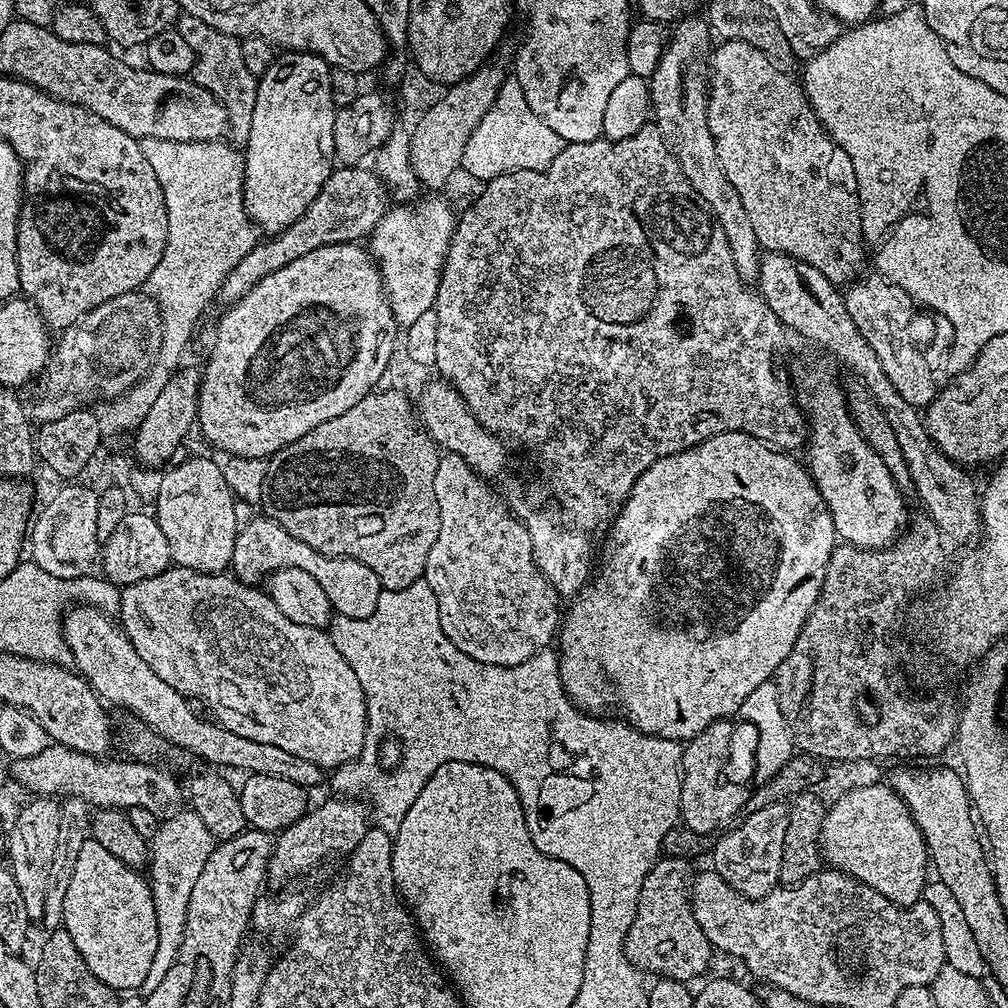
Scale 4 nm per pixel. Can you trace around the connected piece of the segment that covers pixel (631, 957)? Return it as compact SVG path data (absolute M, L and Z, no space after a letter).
M667 856L653 864L642 882L638 910L626 934L624 949L628 960L645 974L653 972L656 978L693 982L707 970L714 949L706 934L702 934L692 909L689 888L693 869L688 869L686 861Z

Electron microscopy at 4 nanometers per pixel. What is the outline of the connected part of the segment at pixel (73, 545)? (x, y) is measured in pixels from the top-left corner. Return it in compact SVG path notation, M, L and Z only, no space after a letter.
M68 482L48 500L44 509L35 513L30 524L30 560L54 578L76 579L89 575L97 567L102 551L98 538L99 491L80 482Z

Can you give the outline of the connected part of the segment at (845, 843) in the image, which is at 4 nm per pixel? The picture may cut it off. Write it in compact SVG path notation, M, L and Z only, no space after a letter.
M868 788L868 792L851 792L843 797L840 804L826 818L824 833L820 835L820 851L823 859L828 860L833 869L849 872L855 880L862 881L866 886L878 890L890 902L909 905L921 903L924 889L929 883L930 861L928 844L919 826L914 822L912 811L908 809L902 797L892 800L884 788Z

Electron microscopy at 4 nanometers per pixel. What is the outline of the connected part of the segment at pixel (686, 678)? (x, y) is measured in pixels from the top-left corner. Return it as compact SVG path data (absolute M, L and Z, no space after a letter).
M723 432L684 452L654 462L654 466L638 478L634 490L620 505L616 519L611 521L612 537L604 544L604 561L601 564L599 561L594 575L581 592L576 593L571 601L572 609L569 612L567 609L558 632L560 677L578 708L589 714L604 714L613 704L627 723L647 736L687 742L706 730L706 726L735 717L748 695L775 677L778 666L782 666L786 654L790 654L814 602L818 602L830 554L838 543L834 518L807 467L796 459L795 455L779 451L745 432Z

